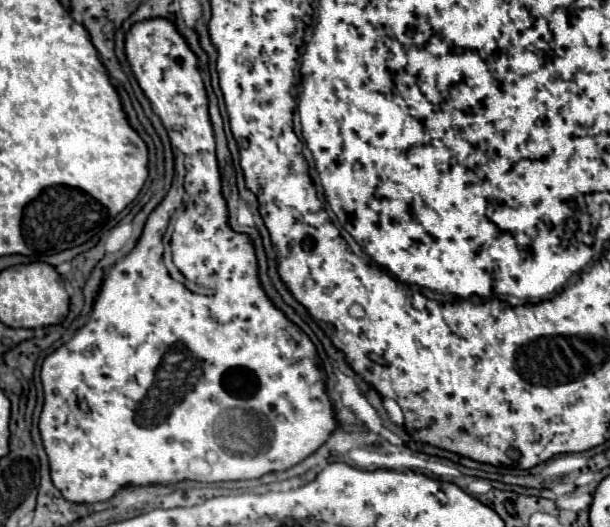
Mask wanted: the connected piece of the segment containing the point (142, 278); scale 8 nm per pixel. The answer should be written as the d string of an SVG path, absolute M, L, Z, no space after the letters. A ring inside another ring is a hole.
M151 19L151 21L141 21L135 23L127 37L125 37L125 53L127 61L151 101L155 113L161 117L169 137L171 145L175 147L177 155L177 165L175 165L175 177L173 177L173 187L169 197L165 199L167 205L161 205L155 209L147 223L141 239L137 241L135 249L123 257L119 263L115 263L109 271L109 277L101 285L101 291L97 295L97 303L93 307L93 313L89 321L75 333L71 341L61 345L55 353L51 353L41 367L41 381L43 381L44 404L39 419L39 431L41 439L45 441L45 451L49 457L51 465L51 479L55 487L61 491L61 495L69 501L75 503L97 503L97 501L107 501L113 497L121 487L125 485L153 485L153 483L179 483L183 479L193 479L201 483L217 483L217 481L239 481L239 479L257 479L265 473L271 471L285 471L297 463L301 463L305 457L315 453L331 435L335 429L335 415L333 415L333 405L325 393L325 373L319 365L317 353L309 337L287 317L275 309L275 305L267 299L267 295L261 289L259 277L257 277L257 259L253 253L253 245L249 243L247 235L235 233L229 223L227 223L227 205L221 195L221 177L219 177L219 167L215 159L215 137L211 129L211 119L207 111L207 93L203 87L203 79L197 69L197 57L191 53L187 47L185 39L177 33L175 25L167 19ZM169 221L173 221L173 233L171 233L171 248L163 242L163 235L169 227ZM182 274L193 281L195 285L203 289L211 289L211 295L197 295L191 293L185 285L177 283L182 281ZM259 447L269 447L269 453L257 453L255 449Z

